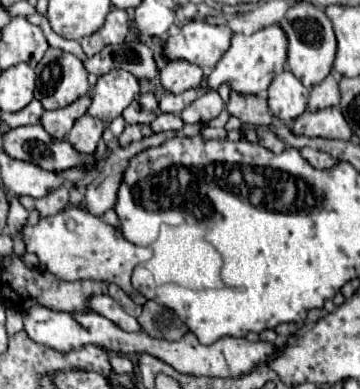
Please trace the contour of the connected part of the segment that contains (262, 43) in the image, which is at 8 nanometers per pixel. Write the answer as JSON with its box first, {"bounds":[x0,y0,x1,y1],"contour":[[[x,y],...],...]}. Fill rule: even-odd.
{"bounds":[207,25,287,95],"contour":[[[269,25],[253,35],[233,35],[231,47],[207,77],[207,85],[209,89],[215,91],[219,85],[227,83],[239,95],[259,95],[267,91],[275,75],[285,71],[285,59],[287,59],[287,37],[279,25]]]}

